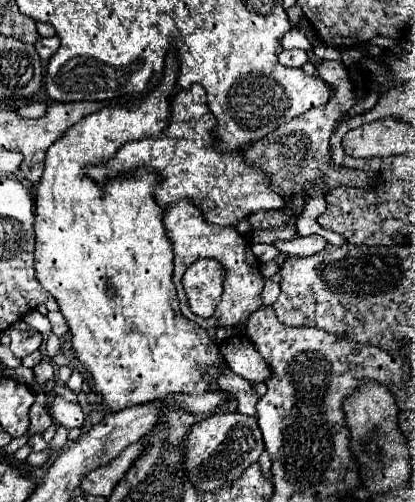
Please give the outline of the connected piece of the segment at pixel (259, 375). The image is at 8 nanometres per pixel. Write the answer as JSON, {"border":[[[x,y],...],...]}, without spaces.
{"border":[[[234,337],[234,341],[226,341],[226,345],[220,345],[220,353],[226,361],[226,365],[246,381],[266,381],[270,377],[270,369],[266,361],[260,357],[260,353],[254,349],[254,345],[242,337]]]}

